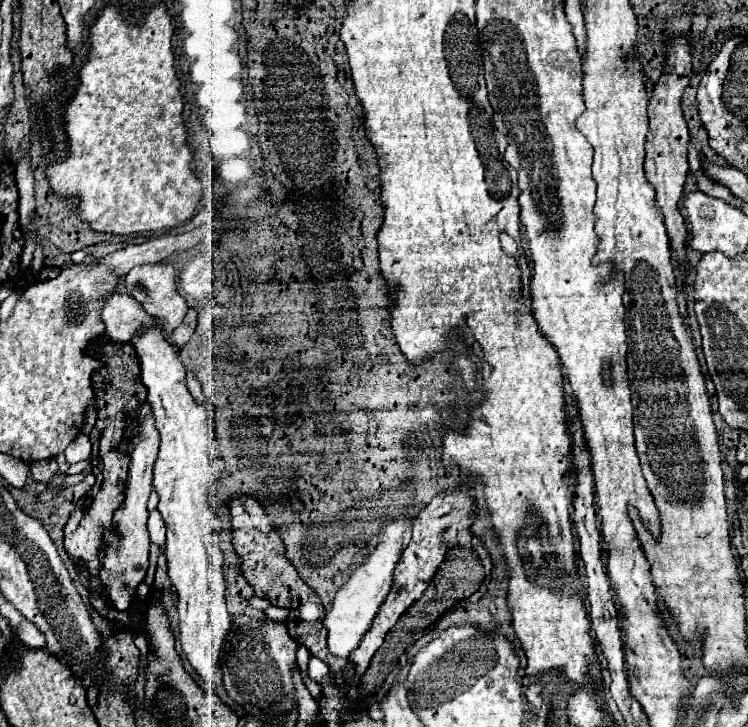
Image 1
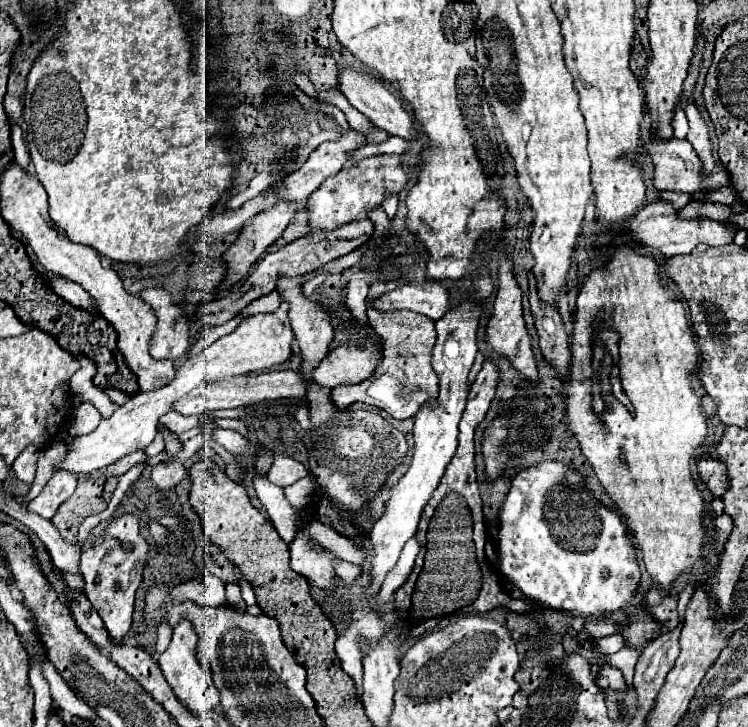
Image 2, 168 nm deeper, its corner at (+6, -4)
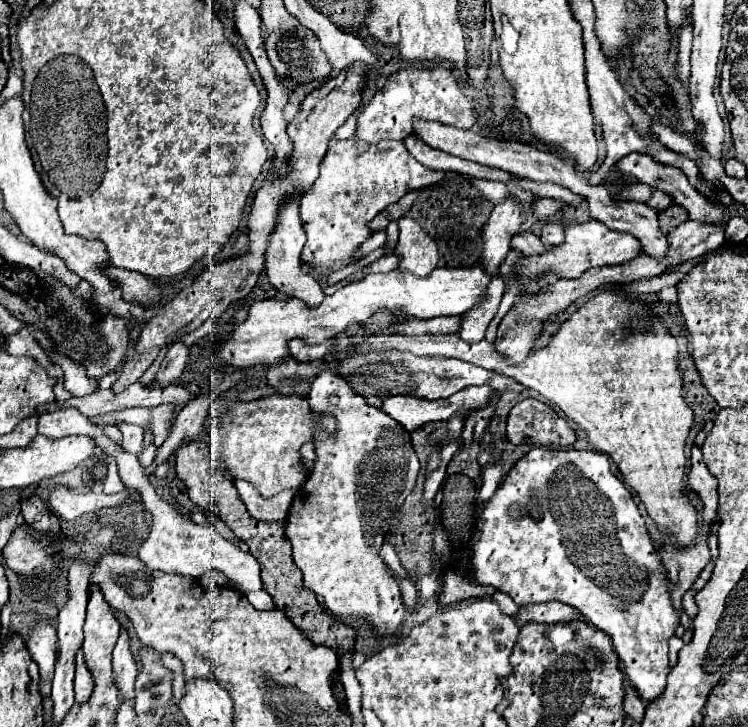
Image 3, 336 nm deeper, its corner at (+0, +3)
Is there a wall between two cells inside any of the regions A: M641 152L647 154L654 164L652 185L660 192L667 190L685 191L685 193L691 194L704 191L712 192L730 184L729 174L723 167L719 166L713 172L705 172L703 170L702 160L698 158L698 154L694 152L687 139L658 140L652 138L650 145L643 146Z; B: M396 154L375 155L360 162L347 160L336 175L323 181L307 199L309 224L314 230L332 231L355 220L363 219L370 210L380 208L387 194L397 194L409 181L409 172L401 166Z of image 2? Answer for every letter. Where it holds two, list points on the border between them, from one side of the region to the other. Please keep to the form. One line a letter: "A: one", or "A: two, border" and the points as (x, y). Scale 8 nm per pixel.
A: one
B: one

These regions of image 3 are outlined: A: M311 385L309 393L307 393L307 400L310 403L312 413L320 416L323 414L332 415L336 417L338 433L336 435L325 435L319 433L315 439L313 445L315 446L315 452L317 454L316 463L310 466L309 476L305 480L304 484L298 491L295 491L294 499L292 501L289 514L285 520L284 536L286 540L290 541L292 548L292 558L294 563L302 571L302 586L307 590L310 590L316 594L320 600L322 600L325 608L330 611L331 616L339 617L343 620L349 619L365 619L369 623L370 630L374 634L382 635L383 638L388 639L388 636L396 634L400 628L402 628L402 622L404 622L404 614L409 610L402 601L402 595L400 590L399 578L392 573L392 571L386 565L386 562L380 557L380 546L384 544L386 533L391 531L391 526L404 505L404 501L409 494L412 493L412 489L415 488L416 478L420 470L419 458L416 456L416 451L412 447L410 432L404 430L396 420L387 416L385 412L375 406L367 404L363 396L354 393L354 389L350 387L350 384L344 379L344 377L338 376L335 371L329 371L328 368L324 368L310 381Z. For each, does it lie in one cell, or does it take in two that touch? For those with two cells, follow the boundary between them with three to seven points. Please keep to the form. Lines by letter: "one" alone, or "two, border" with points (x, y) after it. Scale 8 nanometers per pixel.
A: one

